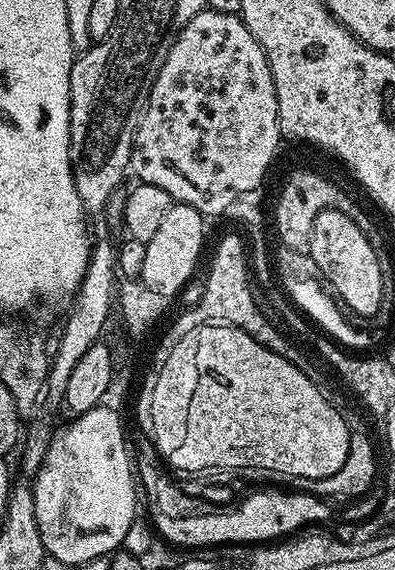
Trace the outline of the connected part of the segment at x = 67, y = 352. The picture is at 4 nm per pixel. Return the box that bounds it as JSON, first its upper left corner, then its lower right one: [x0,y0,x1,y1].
[43,242,118,411]

